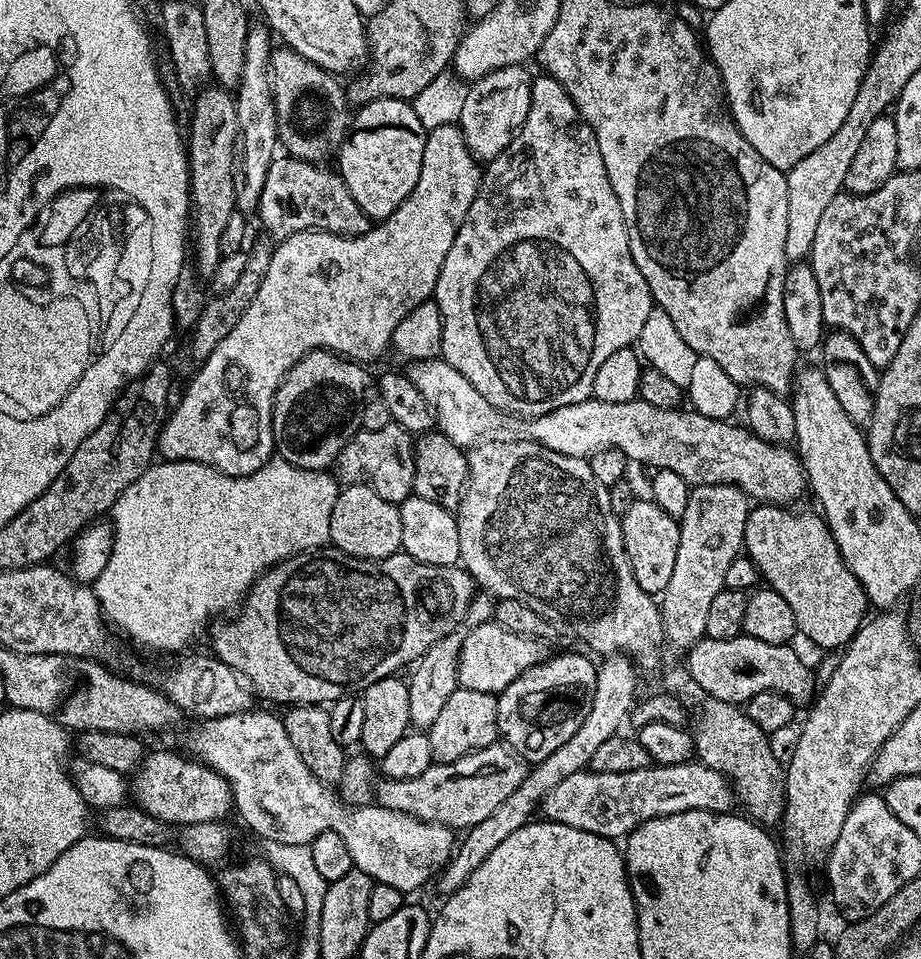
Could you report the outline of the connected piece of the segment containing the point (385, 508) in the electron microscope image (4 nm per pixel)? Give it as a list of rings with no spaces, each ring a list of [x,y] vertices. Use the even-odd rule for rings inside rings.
[[[350,484],[337,491],[333,513],[330,514],[331,547],[340,549],[347,556],[368,560],[387,561],[389,556],[401,551],[402,518],[397,505],[386,502],[367,484]]]

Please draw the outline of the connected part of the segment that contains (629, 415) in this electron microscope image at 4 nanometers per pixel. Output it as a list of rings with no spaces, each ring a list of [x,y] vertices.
[[[589,398],[578,402],[577,404],[567,404],[554,412],[547,412],[544,416],[537,416],[531,421],[532,432],[530,432],[531,439],[544,444],[547,448],[558,450],[559,453],[566,454],[567,456],[583,456],[588,458],[592,453],[600,449],[617,449],[627,457],[629,461],[641,460],[644,464],[653,464],[656,470],[663,470],[665,473],[680,476],[682,479],[687,480],[689,485],[695,486],[697,484],[731,484],[740,489],[745,496],[751,498],[756,502],[767,502],[777,506],[787,505],[787,500],[796,500],[803,494],[804,488],[806,492],[806,477],[804,474],[803,463],[795,451],[791,447],[785,446],[783,443],[772,443],[769,440],[763,440],[754,435],[753,432],[748,431],[747,427],[740,426],[735,428],[734,425],[728,424],[727,419],[717,418],[715,416],[703,416],[701,412],[695,410],[677,410],[671,408],[670,410],[662,410],[658,406],[650,406],[650,402],[641,400],[639,398],[631,400],[630,402],[602,402],[595,398]]]

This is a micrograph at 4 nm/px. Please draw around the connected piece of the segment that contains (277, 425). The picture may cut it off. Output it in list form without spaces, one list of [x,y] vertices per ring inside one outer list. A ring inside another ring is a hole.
[[[318,348],[308,352],[284,376],[272,401],[272,438],[279,459],[298,468],[325,469],[351,436],[361,431],[360,411],[369,395],[368,372],[363,363],[349,359],[338,351]]]

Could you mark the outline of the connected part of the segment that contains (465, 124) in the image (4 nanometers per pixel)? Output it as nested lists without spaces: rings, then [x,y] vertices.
[[[518,64],[502,66],[479,80],[471,81],[466,102],[462,102],[458,127],[477,157],[491,158],[506,150],[506,146],[510,146],[510,142],[516,137],[516,129],[522,126],[522,122],[526,122],[533,82],[533,77],[528,76],[526,69],[527,67]]]

